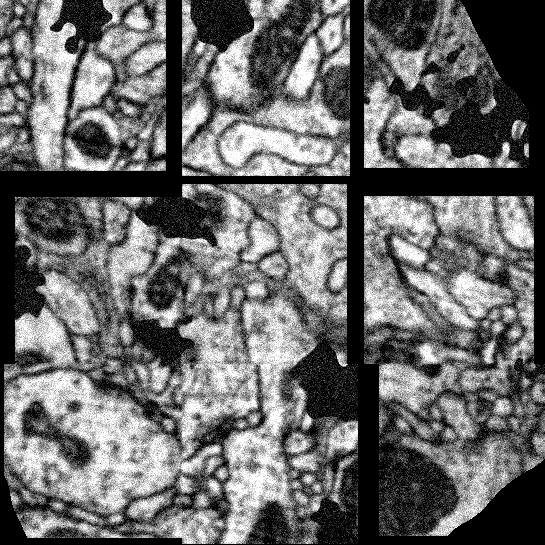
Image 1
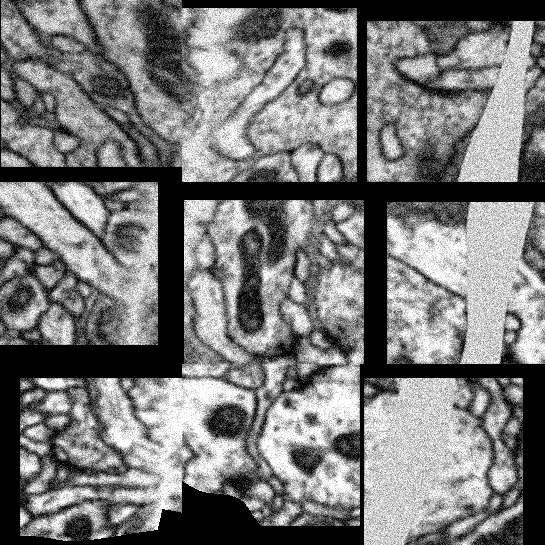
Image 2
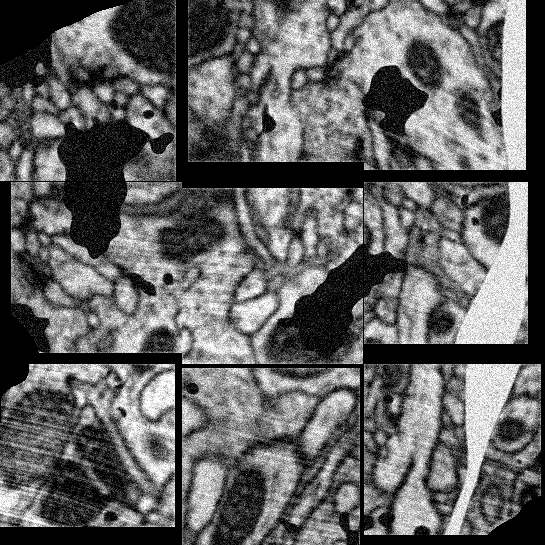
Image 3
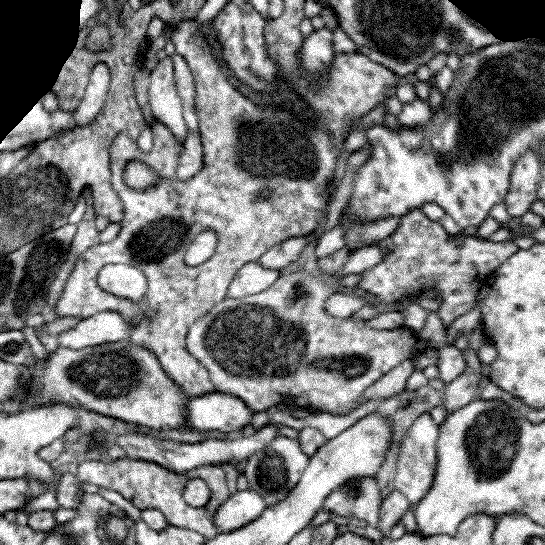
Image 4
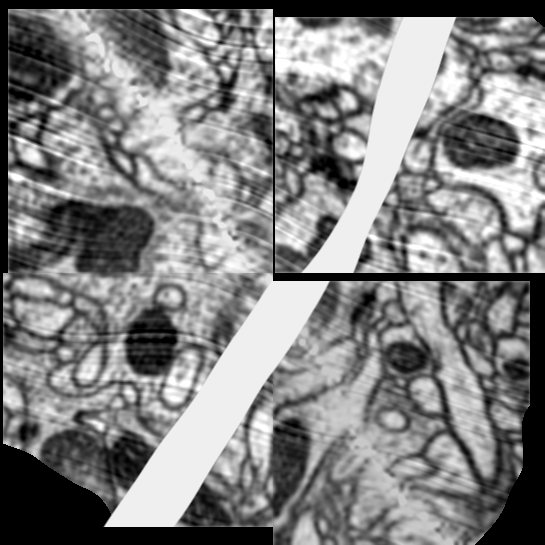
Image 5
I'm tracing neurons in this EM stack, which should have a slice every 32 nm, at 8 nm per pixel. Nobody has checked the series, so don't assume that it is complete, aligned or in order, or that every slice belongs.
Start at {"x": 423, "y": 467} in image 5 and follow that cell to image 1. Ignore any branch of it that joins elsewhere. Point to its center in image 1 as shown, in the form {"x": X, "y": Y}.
{"x": 137, "y": 20}

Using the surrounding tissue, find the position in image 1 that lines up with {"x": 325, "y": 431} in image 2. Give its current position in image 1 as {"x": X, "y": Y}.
{"x": 73, "y": 425}

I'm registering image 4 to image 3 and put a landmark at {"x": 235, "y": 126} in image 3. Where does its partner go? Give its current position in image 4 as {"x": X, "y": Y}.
{"x": 359, "y": 124}

